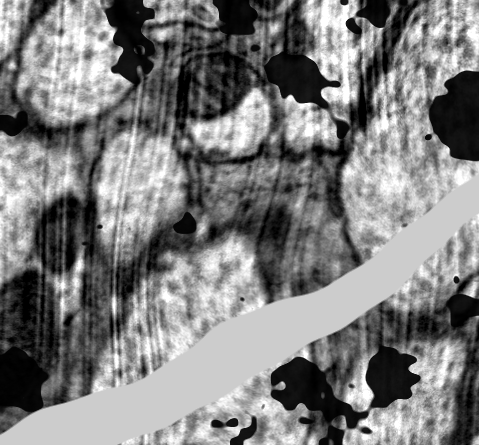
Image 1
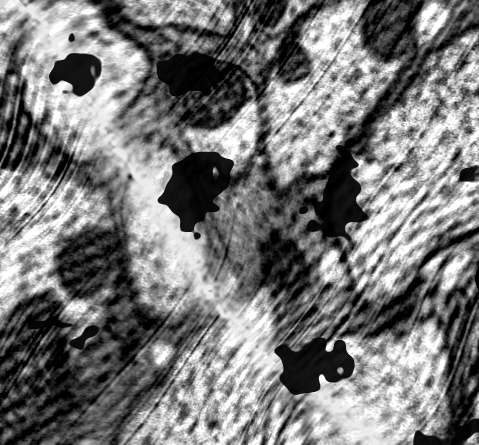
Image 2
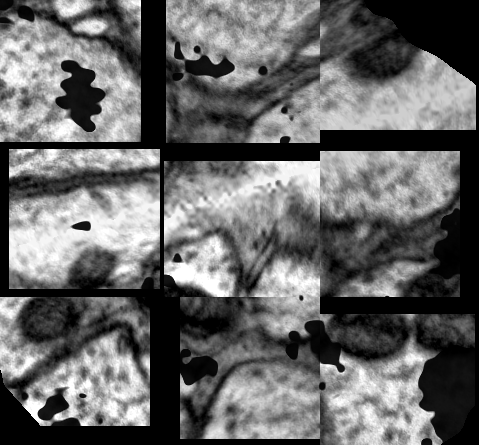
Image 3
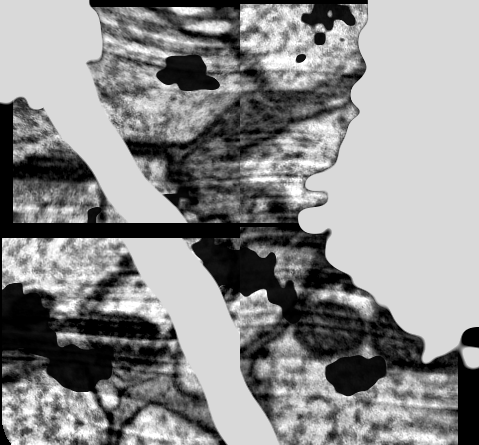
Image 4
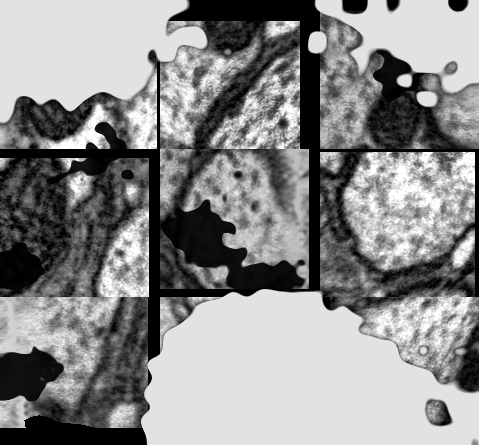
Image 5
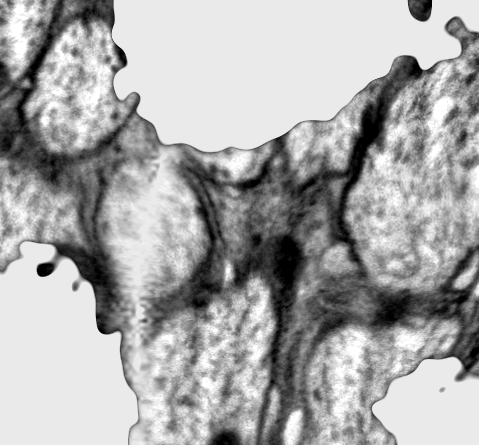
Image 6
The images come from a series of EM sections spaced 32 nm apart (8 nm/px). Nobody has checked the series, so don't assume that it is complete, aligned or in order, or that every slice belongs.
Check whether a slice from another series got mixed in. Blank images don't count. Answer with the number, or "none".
none

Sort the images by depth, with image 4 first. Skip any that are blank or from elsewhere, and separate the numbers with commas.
4, 3, 5, 1, 6, 2

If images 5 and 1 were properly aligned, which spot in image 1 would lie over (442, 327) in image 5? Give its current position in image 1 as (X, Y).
(431, 371)

